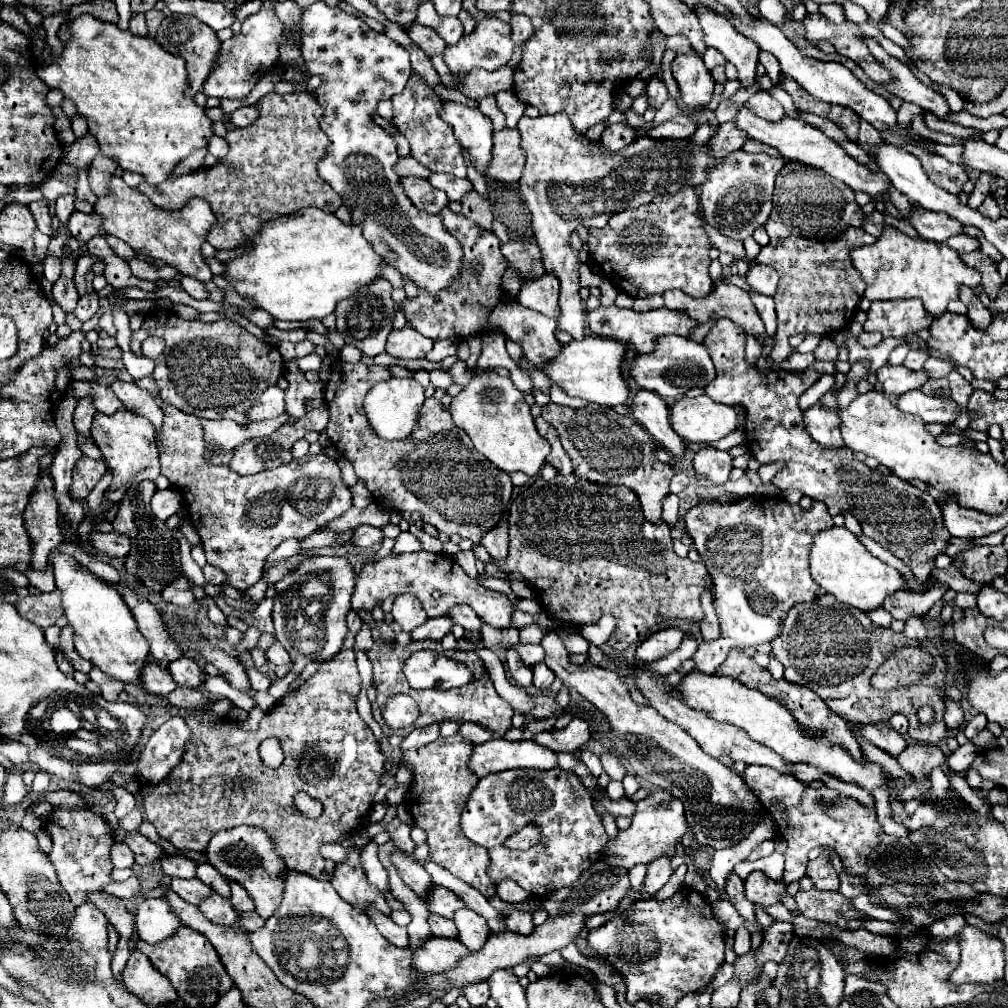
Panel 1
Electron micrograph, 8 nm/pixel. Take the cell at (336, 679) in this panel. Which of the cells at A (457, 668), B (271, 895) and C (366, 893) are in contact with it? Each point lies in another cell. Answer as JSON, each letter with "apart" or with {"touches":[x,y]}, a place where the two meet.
{"A":"apart","B":{"touches":[251,826]},"C":{"touches":[332,872]}}

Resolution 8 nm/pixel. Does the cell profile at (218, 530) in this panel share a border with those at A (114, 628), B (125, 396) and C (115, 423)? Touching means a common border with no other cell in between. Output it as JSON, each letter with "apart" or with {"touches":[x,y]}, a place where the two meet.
{"A":"apart","B":{"touches":[162,420]},"C":{"touches":[158,454]}}

